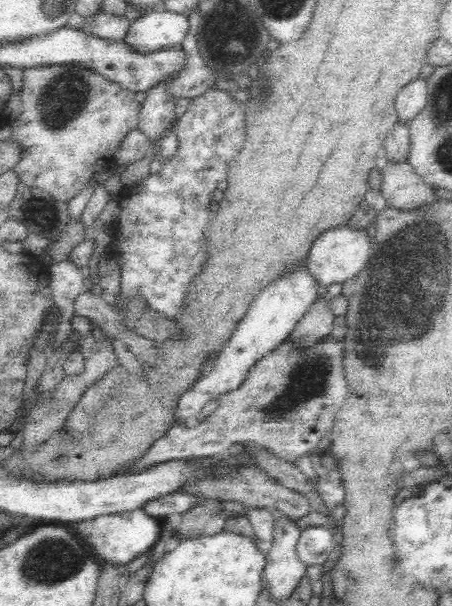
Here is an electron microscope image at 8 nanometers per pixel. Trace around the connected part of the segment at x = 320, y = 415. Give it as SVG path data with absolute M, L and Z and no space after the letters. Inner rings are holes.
M329 337L308 350L296 351L287 339L255 363L241 387L221 396L217 408L200 420L196 428L189 428L185 423L175 424L164 438L155 442L143 459L123 473L170 459L217 456L231 445L245 442L264 447L290 462L308 454L323 437L329 437L329 431L334 426L334 415L345 399L347 382L342 349L343 344L335 343Z

